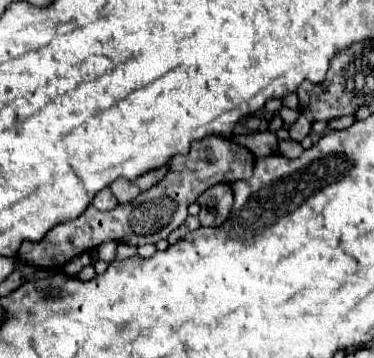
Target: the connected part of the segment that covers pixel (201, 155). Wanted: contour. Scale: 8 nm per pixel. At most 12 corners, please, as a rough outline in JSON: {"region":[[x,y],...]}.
{"region":[[205,136],[135,202],[89,206],[19,258],[63,268],[103,242],[157,244],[221,182],[249,180],[253,154]]}

